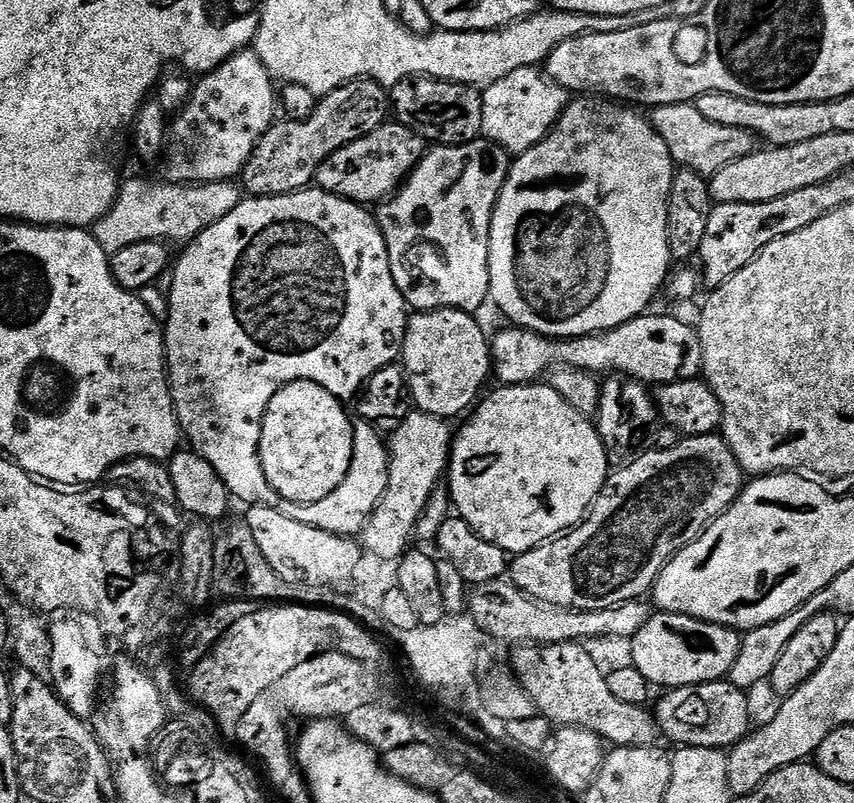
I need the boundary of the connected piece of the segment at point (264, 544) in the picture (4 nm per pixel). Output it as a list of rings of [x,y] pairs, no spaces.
[[[253,504],[247,509],[248,518],[246,518],[246,524],[250,528],[251,533],[254,536],[256,542],[258,542],[258,547],[262,550],[262,557],[270,564],[270,566],[280,575],[286,582],[300,585],[304,587],[312,587],[319,589],[331,589],[340,590],[345,586],[343,584],[351,585],[355,578],[355,571],[359,569],[359,562],[362,555],[362,548],[359,543],[353,537],[350,536],[339,536],[338,534],[330,534],[326,530],[318,530],[314,526],[310,526],[306,522],[298,522],[294,518],[286,518],[286,514],[278,514],[278,510],[274,510],[270,506],[265,504]]]

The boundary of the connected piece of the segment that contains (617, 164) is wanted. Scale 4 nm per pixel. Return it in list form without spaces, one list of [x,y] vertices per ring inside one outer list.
[[[576,98],[569,103],[568,107],[561,114],[555,127],[544,140],[538,142],[532,149],[526,150],[525,153],[517,155],[511,161],[511,168],[508,171],[506,182],[500,191],[500,197],[496,203],[496,209],[492,215],[492,226],[490,228],[490,293],[491,303],[497,304],[506,315],[509,316],[511,323],[518,328],[529,328],[531,332],[537,332],[540,336],[549,338],[575,338],[577,336],[594,336],[601,332],[608,332],[612,328],[622,326],[626,322],[630,322],[635,316],[643,316],[649,311],[648,308],[652,304],[652,296],[656,296],[660,292],[660,287],[665,287],[666,281],[669,279],[670,271],[668,267],[673,267],[674,261],[671,256],[670,242],[668,241],[668,199],[671,194],[671,186],[674,175],[674,161],[670,150],[666,146],[666,142],[662,138],[662,134],[658,134],[658,130],[652,127],[651,119],[647,115],[639,116],[637,109],[632,106],[625,106],[623,103],[617,102],[611,98]]]

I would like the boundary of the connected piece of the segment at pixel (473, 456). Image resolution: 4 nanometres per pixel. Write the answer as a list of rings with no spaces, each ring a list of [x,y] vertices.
[[[547,382],[514,384],[511,386],[500,386],[497,389],[493,396],[485,395],[475,405],[474,411],[463,421],[465,424],[458,428],[458,431],[455,433],[452,442],[452,454],[448,458],[446,469],[446,487],[449,496],[452,497],[459,519],[467,522],[479,536],[486,538],[486,542],[498,546],[506,554],[517,557],[524,552],[529,552],[538,546],[542,546],[548,540],[554,540],[557,536],[563,536],[568,529],[575,528],[588,515],[588,509],[592,507],[592,503],[598,499],[600,491],[604,489],[604,484],[608,481],[610,475],[610,465],[608,462],[608,451],[602,442],[600,432],[596,428],[595,423],[589,417],[583,416],[574,406],[570,406],[570,402],[566,402],[566,398],[562,398],[562,394],[558,394],[558,390],[551,388]]]

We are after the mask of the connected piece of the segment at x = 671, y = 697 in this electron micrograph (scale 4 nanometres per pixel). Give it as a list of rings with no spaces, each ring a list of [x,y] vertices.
[[[727,679],[715,680],[709,684],[695,684],[685,688],[673,688],[665,691],[660,701],[655,701],[654,715],[659,735],[673,740],[673,745],[686,748],[718,748],[727,750],[748,735],[752,724],[752,712],[748,709],[745,689],[736,688]]]

